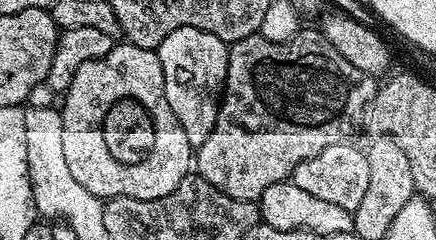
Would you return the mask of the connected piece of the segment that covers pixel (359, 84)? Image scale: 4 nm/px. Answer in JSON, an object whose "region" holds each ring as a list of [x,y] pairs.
{"region":[[[314,33],[311,39],[295,37],[286,43],[269,43],[264,38],[251,37],[229,44],[228,50],[230,56],[226,66],[224,94],[221,96],[218,105],[216,125],[212,129],[212,133],[208,133],[208,138],[204,140],[204,145],[196,148],[197,174],[201,175],[203,179],[207,179],[216,189],[228,193],[228,197],[251,201],[261,200],[264,189],[268,189],[268,185],[287,182],[293,176],[296,165],[300,165],[300,161],[308,161],[308,157],[316,157],[316,153],[320,153],[320,149],[328,149],[328,145],[347,142],[353,136],[350,134],[357,129],[358,122],[361,119],[363,122],[370,102],[374,99],[376,90],[375,76],[364,73],[360,69],[356,69],[348,61],[344,61],[344,57],[340,57],[340,53],[336,53],[336,49],[332,49],[332,45],[327,39],[322,38],[321,34]]]}

